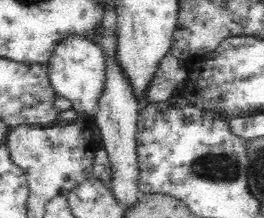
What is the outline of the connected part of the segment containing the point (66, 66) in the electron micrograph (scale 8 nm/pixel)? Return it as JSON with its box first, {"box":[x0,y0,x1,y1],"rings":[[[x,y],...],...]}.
{"box":[48,32,106,121],"rings":[[[70,32],[64,34],[56,44],[48,59],[50,82],[54,90],[73,103],[74,110],[91,114],[88,121],[95,118],[96,100],[102,92],[106,65],[104,65],[104,51],[94,40],[85,34]]]}

